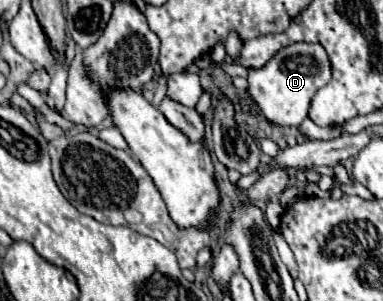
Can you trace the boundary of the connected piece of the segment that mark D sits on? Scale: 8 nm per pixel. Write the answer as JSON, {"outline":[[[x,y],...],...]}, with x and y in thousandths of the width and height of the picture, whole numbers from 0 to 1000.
{"outline":[[[765,143],[734,163],[708,203],[681,229],[650,229],[650,296],[645,309],[676,349],[676,382],[723,422],[775,422],[796,389],[812,322],[833,289],[859,276],[864,216],[849,163],[812,143]]]}

